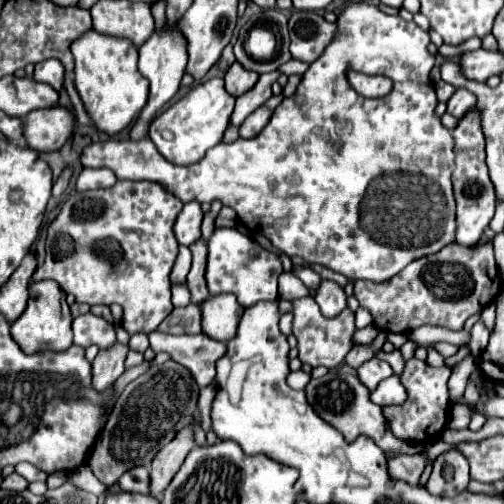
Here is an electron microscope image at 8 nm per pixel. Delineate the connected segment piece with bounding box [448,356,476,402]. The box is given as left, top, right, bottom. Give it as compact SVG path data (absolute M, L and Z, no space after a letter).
M466 356L458 368L452 372L450 380L448 380L448 394L450 394L450 402L456 402L464 396L464 388L468 382L470 372L476 368L476 358L474 356Z

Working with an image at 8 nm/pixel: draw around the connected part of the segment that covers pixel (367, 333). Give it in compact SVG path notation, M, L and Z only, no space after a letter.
M370 324L370 326L362 328L362 330L356 330L354 340L356 340L356 344L370 344L370 342L372 342L376 336L378 336L376 326L374 326L374 324Z

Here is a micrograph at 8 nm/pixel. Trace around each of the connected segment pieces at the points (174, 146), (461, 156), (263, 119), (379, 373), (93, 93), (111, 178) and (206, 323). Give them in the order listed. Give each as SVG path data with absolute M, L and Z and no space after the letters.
M210 78L204 84L194 86L182 100L178 100L152 122L150 140L156 144L158 152L172 164L196 164L212 146L222 142L224 130L230 124L232 110L234 98L224 90L224 80Z
M476 106L458 120L458 126L452 130L454 136L454 154L456 168L452 172L452 186L456 198L456 242L460 246L474 246L482 236L484 228L494 216L494 186L488 176L486 152L484 152L484 132L480 130L480 110Z
M260 106L258 110L254 110L244 120L244 124L240 126L240 136L242 138L254 138L270 122L270 116L272 116L272 110L268 106Z
M372 358L358 368L358 378L368 390L374 390L388 376L392 376L390 364L384 360L378 360L378 358Z
M90 30L72 42L74 54L74 84L92 116L92 122L106 134L124 130L148 100L148 80L138 70L138 48L126 38L106 36L98 30Z
M86 168L76 178L76 190L94 190L94 188L110 188L116 184L116 176L108 168Z
M220 294L206 298L200 304L202 310L202 332L214 340L228 342L236 334L236 326L244 308L236 302L234 294Z

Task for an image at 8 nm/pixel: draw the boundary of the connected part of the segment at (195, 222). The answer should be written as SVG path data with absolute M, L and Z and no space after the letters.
M186 202L182 212L178 214L178 220L174 224L174 234L178 244L190 246L194 240L200 238L200 224L202 224L204 212L200 202Z

